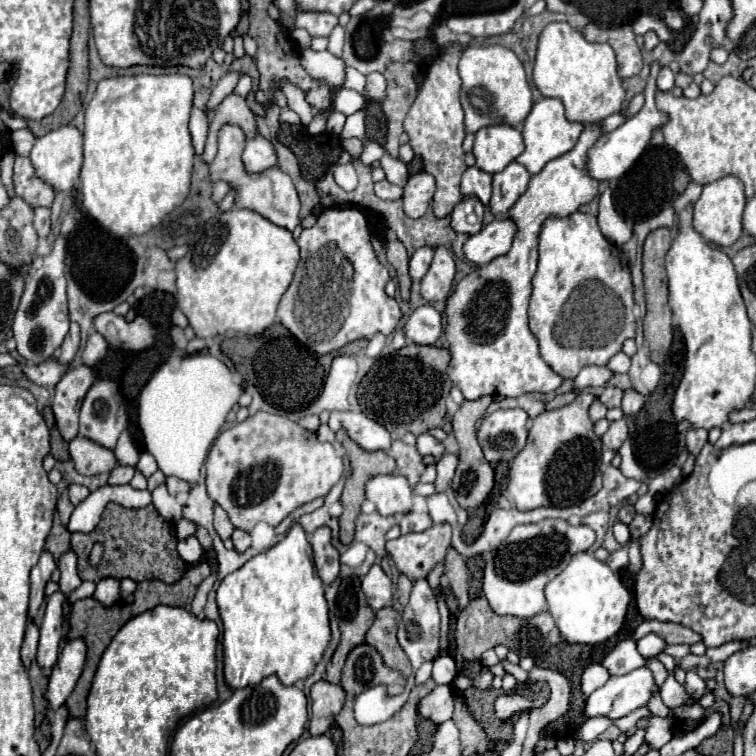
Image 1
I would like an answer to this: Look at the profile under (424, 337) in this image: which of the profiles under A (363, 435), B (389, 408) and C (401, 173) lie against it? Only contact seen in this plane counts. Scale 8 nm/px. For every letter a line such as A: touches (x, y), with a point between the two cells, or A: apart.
A: apart
B: touches (420, 344)
C: apart

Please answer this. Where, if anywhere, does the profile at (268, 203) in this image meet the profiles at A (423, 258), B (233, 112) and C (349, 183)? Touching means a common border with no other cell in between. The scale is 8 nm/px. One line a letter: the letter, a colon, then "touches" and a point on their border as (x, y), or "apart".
A: apart
B: touches (218, 135)
C: apart

